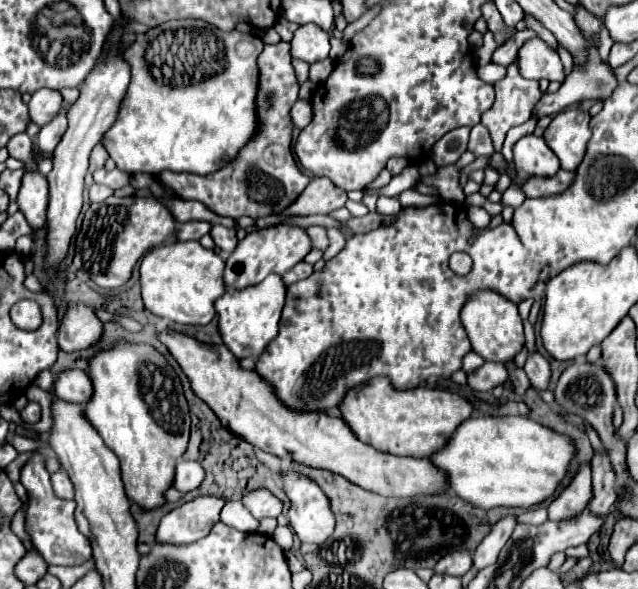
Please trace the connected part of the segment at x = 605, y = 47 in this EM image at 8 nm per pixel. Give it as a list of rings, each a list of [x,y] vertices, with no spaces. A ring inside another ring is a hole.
[[[604,23],[601,25],[601,32],[600,32],[600,47],[598,49],[599,55],[602,60],[607,60],[611,47],[614,44],[614,41],[611,39],[607,28],[605,27]]]

